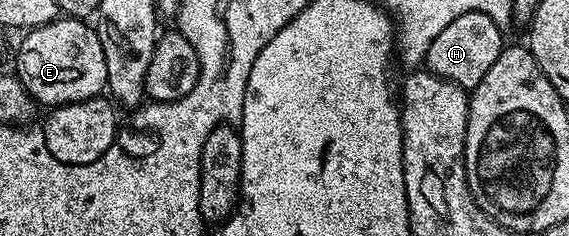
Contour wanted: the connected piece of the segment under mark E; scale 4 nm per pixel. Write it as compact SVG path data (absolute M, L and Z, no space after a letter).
M59 17L48 25L27 30L22 39L22 48L18 51L18 68L16 74L22 80L30 98L39 104L47 103L53 109L64 103L75 103L85 99L101 96L107 90L106 66L104 65L104 49L100 45L100 37L89 22L69 17Z

